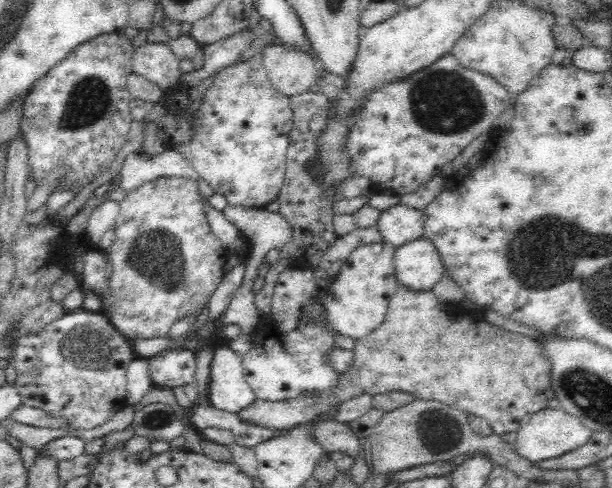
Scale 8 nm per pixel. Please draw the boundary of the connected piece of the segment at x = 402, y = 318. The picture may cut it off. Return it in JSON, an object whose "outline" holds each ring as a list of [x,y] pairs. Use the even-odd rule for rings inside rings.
{"outline":[[[399,285],[392,295],[384,323],[364,339],[355,341],[353,354],[352,367],[340,375],[340,383],[332,389],[332,393],[324,393],[320,397],[304,395],[286,401],[266,401],[256,398],[235,414],[244,423],[259,425],[266,429],[285,430],[316,416],[323,416],[332,406],[340,405],[359,393],[378,395],[401,391],[410,392],[418,398],[455,406],[464,412],[482,417],[490,424],[492,431],[501,436],[524,427],[532,414],[546,408],[546,400],[553,397],[549,363],[544,359],[540,344],[535,339],[504,330],[486,321],[478,321],[475,316],[458,315],[448,307],[448,304],[438,300],[431,291],[416,291],[406,285]]]}

